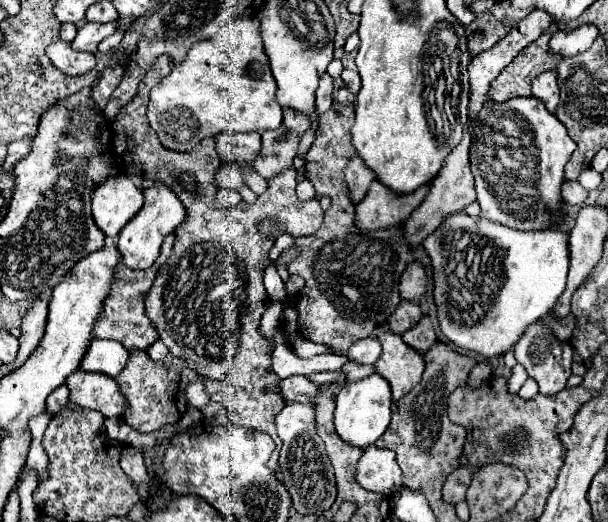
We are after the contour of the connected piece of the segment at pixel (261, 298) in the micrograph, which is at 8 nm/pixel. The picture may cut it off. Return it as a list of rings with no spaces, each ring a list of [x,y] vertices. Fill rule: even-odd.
[[[160,56],[142,78],[134,100],[112,124],[114,154],[122,172],[162,180],[174,190],[174,194],[178,194],[186,208],[186,222],[176,232],[174,250],[160,266],[154,286],[146,296],[146,316],[152,320],[160,340],[174,356],[184,358],[186,364],[196,364],[190,368],[208,378],[228,382],[224,384],[220,400],[214,398],[214,402],[200,408],[206,424],[240,424],[266,432],[280,446],[280,440],[274,434],[274,418],[284,408],[284,400],[276,392],[280,378],[270,366],[270,342],[258,334],[260,318],[270,306],[268,292],[262,284],[262,272],[268,266],[268,252],[274,240],[258,236],[256,220],[266,214],[280,214],[280,226],[284,232],[292,236],[310,236],[320,228],[324,212],[316,198],[308,202],[298,200],[294,168],[268,180],[266,194],[258,196],[254,204],[240,202],[232,210],[218,208],[214,174],[220,168],[220,158],[214,148],[214,138],[204,138],[196,150],[180,154],[166,150],[148,124],[146,108],[150,102],[150,90],[168,76],[170,70],[170,60]],[[234,290],[236,302],[216,302]]]

